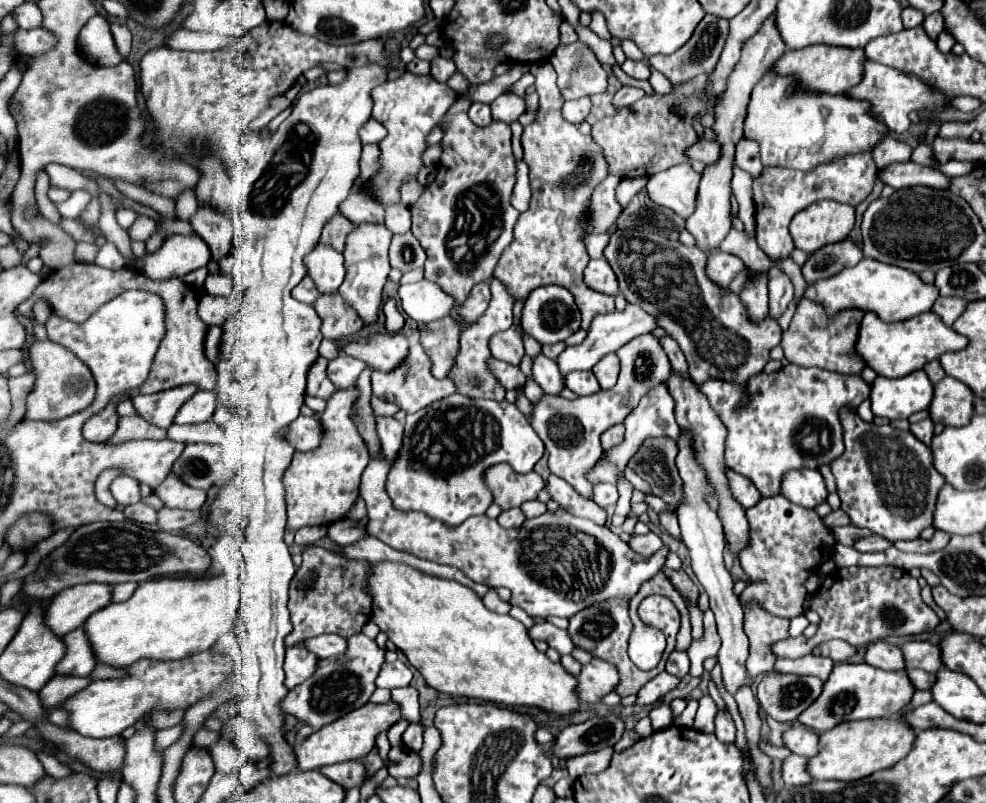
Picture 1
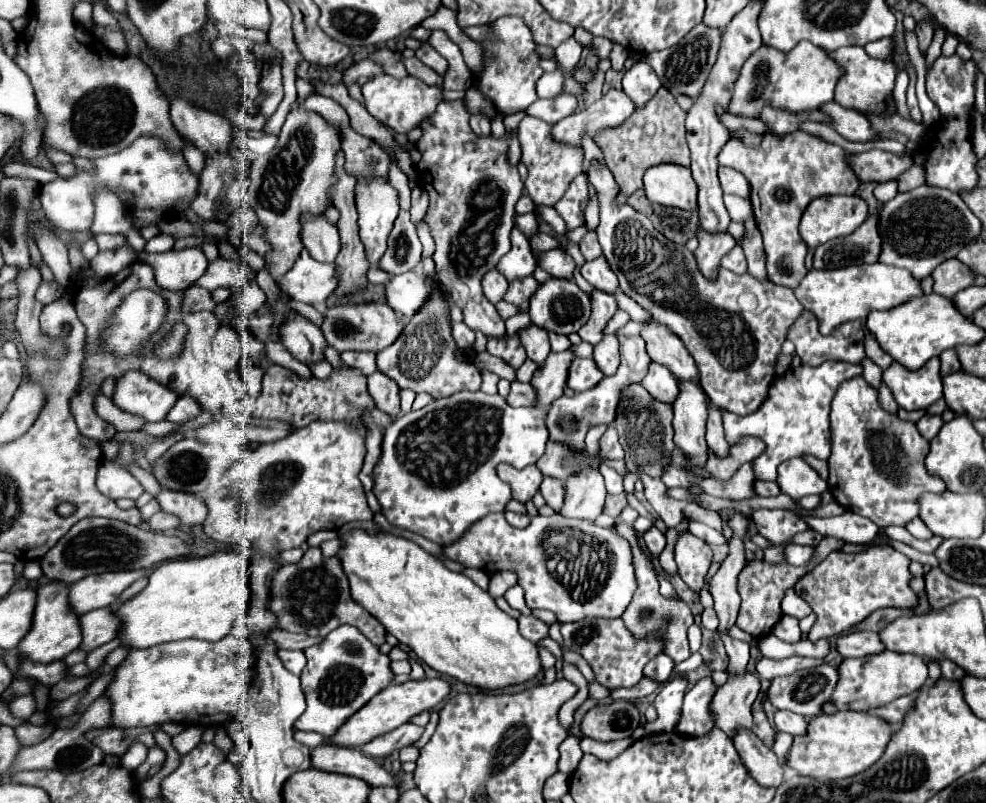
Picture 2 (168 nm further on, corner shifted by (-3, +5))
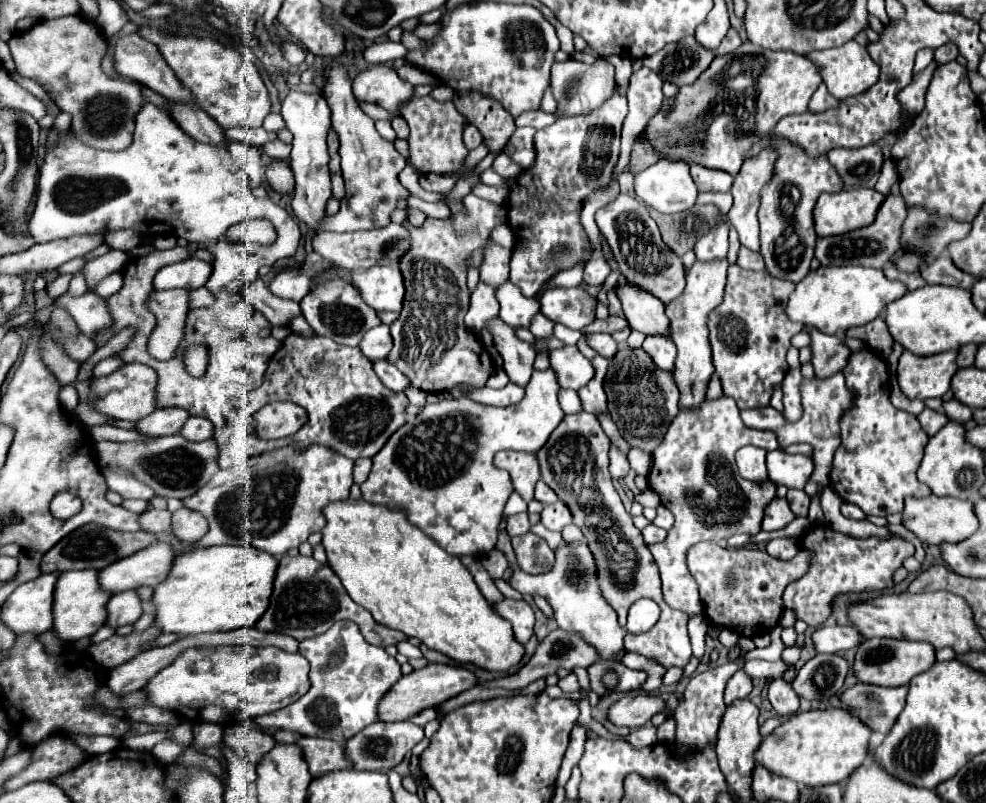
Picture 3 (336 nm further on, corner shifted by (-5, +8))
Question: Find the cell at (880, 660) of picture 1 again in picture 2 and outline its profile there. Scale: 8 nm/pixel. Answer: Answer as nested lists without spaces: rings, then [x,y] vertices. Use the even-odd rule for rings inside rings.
[[[848,632],[838,636],[834,646],[842,658],[860,658],[884,650],[884,644],[876,632]]]

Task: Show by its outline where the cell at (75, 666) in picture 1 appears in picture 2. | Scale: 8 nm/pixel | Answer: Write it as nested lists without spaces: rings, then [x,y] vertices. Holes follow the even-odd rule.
[[[106,606],[102,610],[92,610],[90,614],[82,614],[80,626],[82,626],[82,638],[84,638],[80,648],[86,648],[90,652],[118,636],[120,618],[116,616],[114,606]]]

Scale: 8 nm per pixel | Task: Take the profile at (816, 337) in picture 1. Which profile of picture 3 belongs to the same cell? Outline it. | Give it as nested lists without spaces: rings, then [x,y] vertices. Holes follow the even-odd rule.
[[[806,327],[806,331],[810,333],[812,339],[810,349],[816,377],[828,377],[848,363],[852,351],[846,347],[842,337],[824,335],[822,331],[816,331],[816,327]]]

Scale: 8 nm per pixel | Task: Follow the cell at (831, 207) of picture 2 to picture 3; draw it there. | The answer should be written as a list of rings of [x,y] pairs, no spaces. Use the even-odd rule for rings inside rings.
[[[842,189],[838,193],[822,193],[814,207],[814,229],[818,237],[842,235],[846,231],[854,231],[870,225],[876,219],[876,211],[882,205],[884,195],[876,189]]]

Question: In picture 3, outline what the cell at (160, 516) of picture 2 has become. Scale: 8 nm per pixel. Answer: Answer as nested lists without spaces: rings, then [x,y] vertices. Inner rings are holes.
[[[146,509],[144,513],[140,513],[140,527],[148,533],[160,533],[166,531],[170,527],[170,511],[156,511],[156,509]]]

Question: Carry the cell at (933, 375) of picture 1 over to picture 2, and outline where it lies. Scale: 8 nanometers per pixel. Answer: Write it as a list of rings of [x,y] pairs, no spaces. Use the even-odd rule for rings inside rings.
[[[946,350],[946,352],[942,352],[942,356],[940,356],[940,362],[942,362],[942,376],[948,376],[948,374],[952,374],[952,372],[958,372],[960,370],[960,362],[958,362],[958,354],[956,354],[956,350]]]

